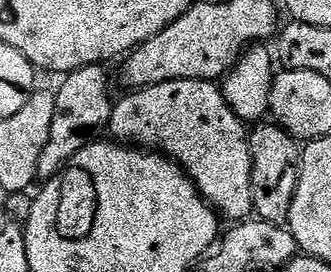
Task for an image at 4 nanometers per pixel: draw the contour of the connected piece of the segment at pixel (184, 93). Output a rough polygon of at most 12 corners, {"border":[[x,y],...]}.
{"border":[[212,80],[116,101],[108,135],[176,160],[222,217],[250,215],[246,121]]}

